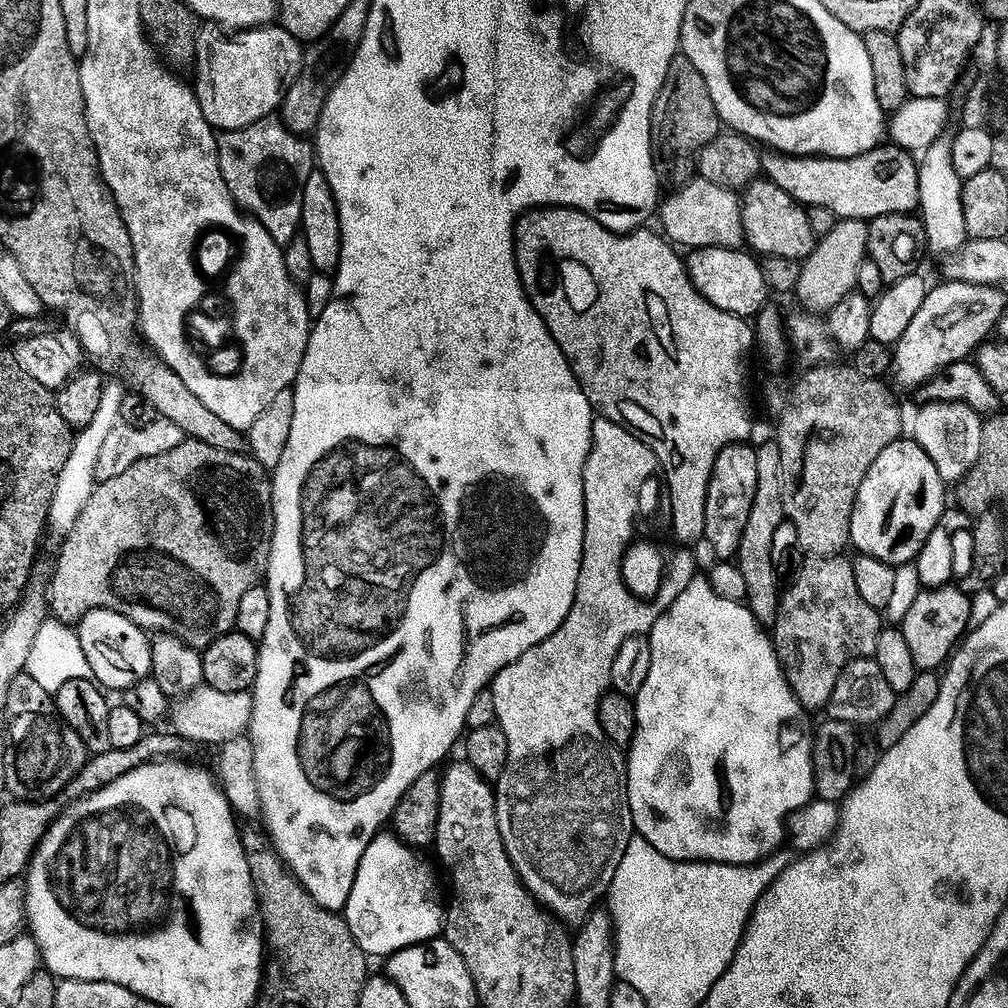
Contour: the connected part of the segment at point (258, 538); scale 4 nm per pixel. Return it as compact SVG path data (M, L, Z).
M185 438L182 443L164 454L142 458L127 467L122 474L108 481L99 482L93 487L90 498L80 507L77 521L70 531L60 540L60 554L56 560L56 570L50 580L50 608L65 622L79 622L91 608L109 608L134 622L137 628L171 632L179 636L191 648L202 650L214 638L233 631L236 626L238 601L250 586L261 579L264 566L268 562L268 538L270 535L270 517L272 515L272 481L269 469L263 468L256 459L244 452L217 450L215 446L206 446L206 442Z

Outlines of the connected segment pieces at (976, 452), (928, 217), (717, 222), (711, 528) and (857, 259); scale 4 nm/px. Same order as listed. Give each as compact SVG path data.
M929 400L922 404L912 416L911 439L915 440L918 446L922 446L922 450L926 450L926 458L934 462L934 470L938 470L942 479L946 482L963 480L964 475L975 466L976 459L980 457L984 446L984 426L981 413L976 412L962 401Z
M947 135L930 142L918 160L916 173L918 174L918 220L922 225L922 236L928 239L928 248L932 252L940 252L943 248L960 249L966 241L966 222L962 222L962 179L955 172L954 162L951 160L952 141Z
M699 174L693 175L679 187L677 192L670 193L665 200L663 197L658 204L659 227L673 245L685 244L685 249L691 250L706 246L740 248L745 243L741 197L733 189L714 186L714 182L706 182L706 178Z
M751 443L727 444L714 458L705 496L705 522L703 543L712 547L712 552L721 561L728 562L735 557L746 517L754 500L758 482L756 449Z
M840 218L830 232L817 239L811 254L801 261L794 296L805 311L826 314L842 298L855 291L858 265L867 255L867 223L858 219Z

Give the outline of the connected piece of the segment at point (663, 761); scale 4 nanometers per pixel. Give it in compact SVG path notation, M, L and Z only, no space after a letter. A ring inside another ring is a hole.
M697 574L692 581L670 602L664 613L647 633L650 642L650 670L646 670L646 682L634 698L636 705L636 733L626 752L628 773L628 805L632 811L633 829L671 860L691 860L710 864L757 864L765 856L781 847L786 840L786 821L793 812L813 799L816 773L812 770L813 721L803 716L800 699L792 690L786 669L772 643L771 635L757 622L747 603L722 598L714 594L710 582Z

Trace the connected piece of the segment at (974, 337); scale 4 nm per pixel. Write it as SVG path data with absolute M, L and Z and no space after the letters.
M949 278L944 282L936 285L933 283L929 287L910 326L902 330L892 348L890 376L904 388L919 389L948 364L971 357L989 339L1006 307L1005 293L991 284L975 284Z

